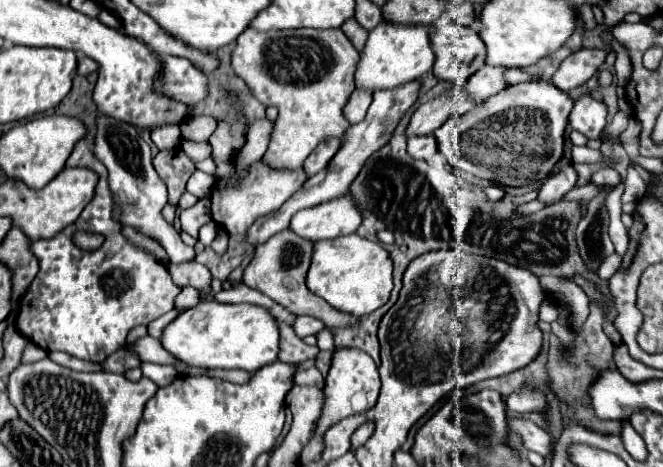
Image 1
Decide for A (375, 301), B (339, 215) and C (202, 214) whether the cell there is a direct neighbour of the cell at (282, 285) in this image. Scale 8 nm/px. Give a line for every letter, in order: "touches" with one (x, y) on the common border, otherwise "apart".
A: touches (335, 307)
B: touches (299, 235)
C: apart

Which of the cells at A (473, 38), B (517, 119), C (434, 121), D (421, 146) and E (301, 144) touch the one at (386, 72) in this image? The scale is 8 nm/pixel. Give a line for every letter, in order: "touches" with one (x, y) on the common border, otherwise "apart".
A: touches (431, 47)
B: apart
C: apart
D: apart
E: touches (355, 71)

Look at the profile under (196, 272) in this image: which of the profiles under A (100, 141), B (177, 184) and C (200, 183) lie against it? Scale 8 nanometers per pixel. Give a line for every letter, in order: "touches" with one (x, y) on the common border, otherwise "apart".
A: touches (181, 263)
B: apart
C: apart

